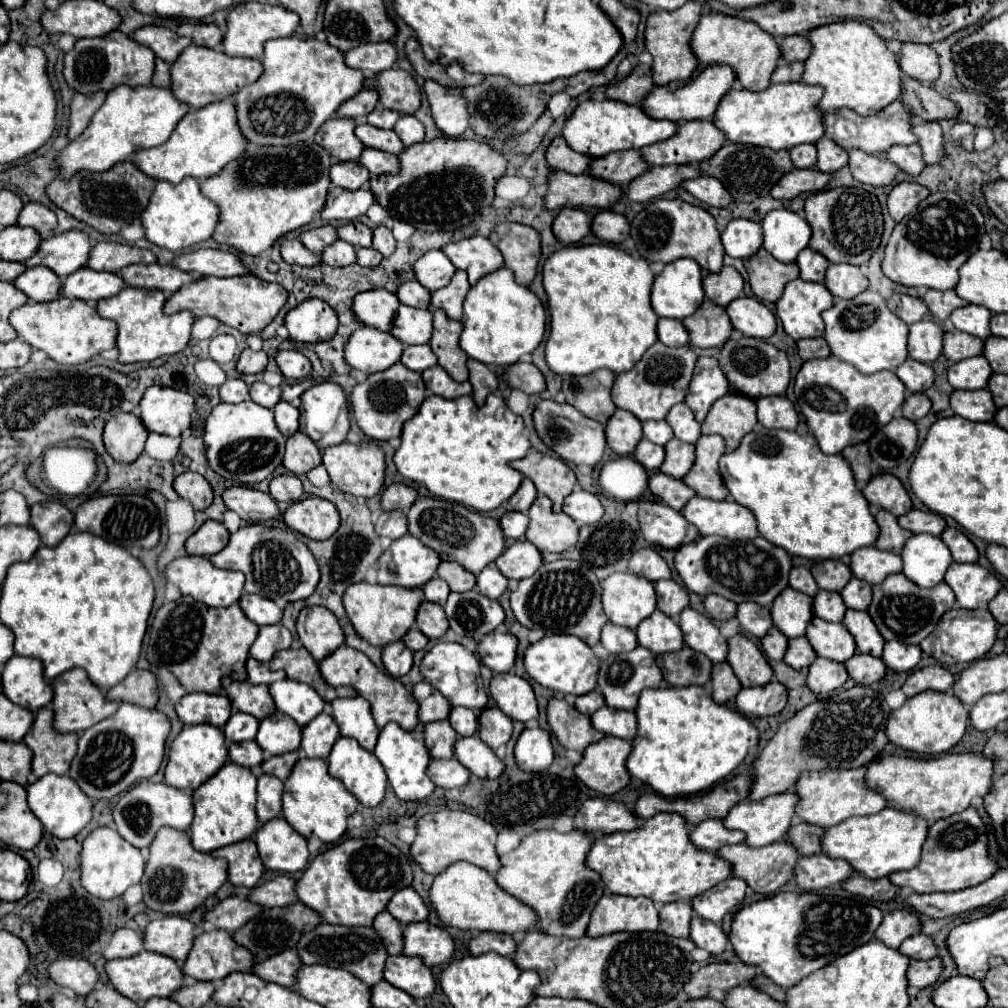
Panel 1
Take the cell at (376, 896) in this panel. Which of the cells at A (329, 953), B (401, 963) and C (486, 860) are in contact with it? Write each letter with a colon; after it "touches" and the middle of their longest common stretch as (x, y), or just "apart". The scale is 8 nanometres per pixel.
A: touches (346, 925)
B: apart
C: touches (412, 859)

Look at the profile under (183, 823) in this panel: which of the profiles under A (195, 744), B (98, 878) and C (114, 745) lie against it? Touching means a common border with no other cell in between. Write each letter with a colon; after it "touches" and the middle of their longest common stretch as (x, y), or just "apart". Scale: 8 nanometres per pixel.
A: touches (171, 785)
B: touches (126, 839)
C: touches (134, 785)

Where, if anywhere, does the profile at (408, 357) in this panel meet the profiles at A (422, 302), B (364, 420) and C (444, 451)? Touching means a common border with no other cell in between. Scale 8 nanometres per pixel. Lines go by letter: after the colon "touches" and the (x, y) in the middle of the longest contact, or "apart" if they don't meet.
A: apart
B: touches (409, 368)
C: apart

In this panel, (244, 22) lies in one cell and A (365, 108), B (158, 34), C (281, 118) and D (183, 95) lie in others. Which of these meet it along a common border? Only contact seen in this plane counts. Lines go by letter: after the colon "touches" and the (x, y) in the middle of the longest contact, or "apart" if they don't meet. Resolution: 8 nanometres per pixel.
A: apart
B: apart
C: touches (274, 38)
D: touches (238, 56)

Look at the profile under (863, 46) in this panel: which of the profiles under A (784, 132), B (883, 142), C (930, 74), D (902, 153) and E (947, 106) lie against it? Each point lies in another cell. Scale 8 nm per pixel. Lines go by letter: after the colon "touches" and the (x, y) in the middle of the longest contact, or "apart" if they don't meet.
A: touches (820, 97)
B: touches (858, 112)
C: touches (898, 62)
D: apart
E: touches (902, 86)

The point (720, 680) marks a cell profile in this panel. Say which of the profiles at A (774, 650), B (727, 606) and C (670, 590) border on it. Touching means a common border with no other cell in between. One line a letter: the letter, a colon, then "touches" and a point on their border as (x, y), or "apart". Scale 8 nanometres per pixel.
A: apart
B: apart
C: apart

